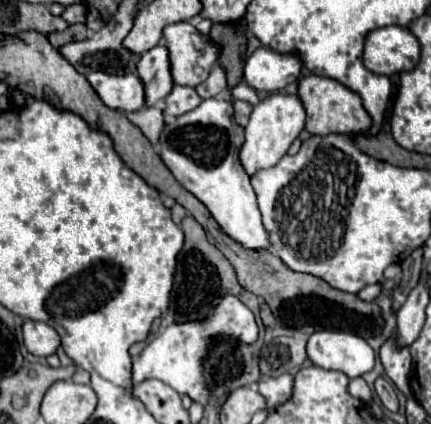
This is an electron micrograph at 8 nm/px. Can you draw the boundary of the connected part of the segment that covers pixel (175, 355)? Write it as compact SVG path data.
M226 295L206 321L182 323L182 325L174 323L166 327L160 335L156 335L140 353L140 357L132 363L132 383L140 383L144 379L160 379L172 389L176 389L178 393L186 393L194 401L206 405L208 387L202 377L202 361L208 355L212 339L218 335L236 337L242 343L254 343L258 337L258 327L252 311L234 295Z

